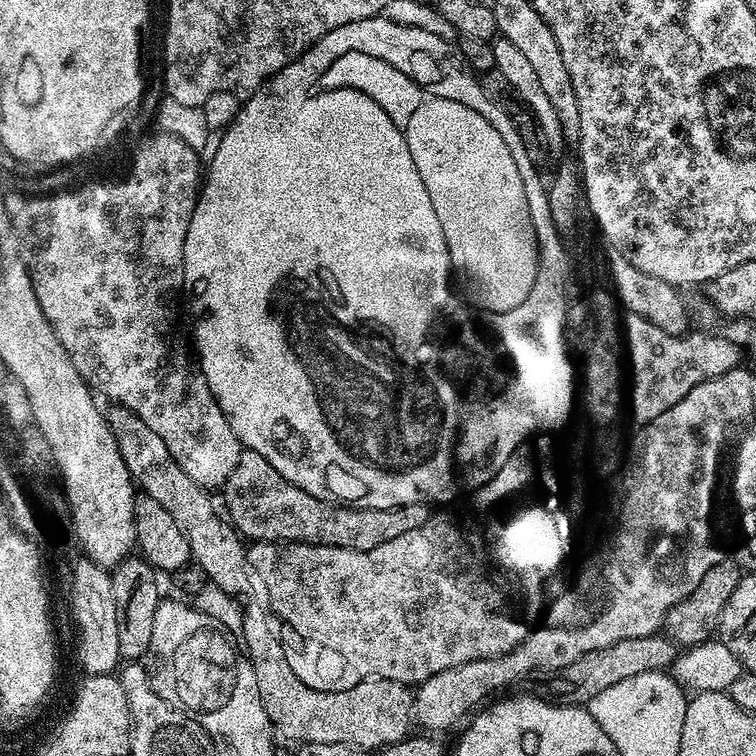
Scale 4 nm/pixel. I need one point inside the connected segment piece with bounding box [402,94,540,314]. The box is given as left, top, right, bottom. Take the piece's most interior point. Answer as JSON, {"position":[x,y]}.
{"position":[475,187]}

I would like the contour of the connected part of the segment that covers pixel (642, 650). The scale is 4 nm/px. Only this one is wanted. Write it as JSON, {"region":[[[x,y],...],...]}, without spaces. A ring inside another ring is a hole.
{"region":[[[657,634],[642,638],[622,638],[622,642],[614,642],[614,646],[602,646],[602,650],[590,650],[578,662],[570,662],[570,666],[562,666],[553,672],[541,672],[530,680],[531,695],[537,696],[549,704],[571,704],[586,706],[602,690],[623,682],[625,678],[634,678],[637,674],[647,672],[663,672],[671,669],[678,655],[677,645],[667,635]]]}

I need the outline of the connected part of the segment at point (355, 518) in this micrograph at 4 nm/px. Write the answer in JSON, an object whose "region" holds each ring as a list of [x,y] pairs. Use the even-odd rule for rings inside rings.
{"region":[[[241,451],[234,474],[225,482],[222,495],[228,507],[227,519],[241,537],[252,542],[287,542],[289,544],[321,544],[346,550],[374,550],[382,542],[391,542],[409,530],[418,530],[430,515],[429,505],[411,504],[397,508],[357,508],[331,504],[328,500],[306,494],[294,482],[286,482],[266,458],[257,452]]]}

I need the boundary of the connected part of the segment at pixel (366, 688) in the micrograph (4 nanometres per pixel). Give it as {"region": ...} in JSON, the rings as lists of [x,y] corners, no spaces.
{"region":[[[263,595],[250,597],[248,604],[246,600],[242,639],[254,678],[258,678],[262,706],[279,735],[281,732],[286,739],[300,744],[342,742],[365,750],[387,748],[409,735],[408,727],[414,724],[414,692],[409,685],[373,678],[341,692],[314,690],[290,670],[284,644],[272,633],[268,616],[270,605]]]}

